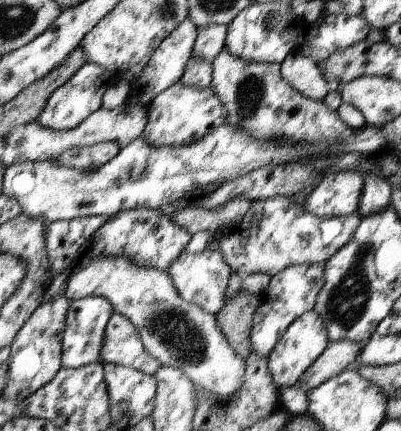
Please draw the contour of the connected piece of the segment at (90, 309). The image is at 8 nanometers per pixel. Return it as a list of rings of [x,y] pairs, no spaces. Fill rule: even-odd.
[[[84,297],[71,301],[67,318],[69,325],[63,332],[62,341],[62,366],[64,368],[76,368],[96,361],[102,362],[99,358],[100,351],[105,337],[105,330],[113,316],[113,306],[104,297]]]

